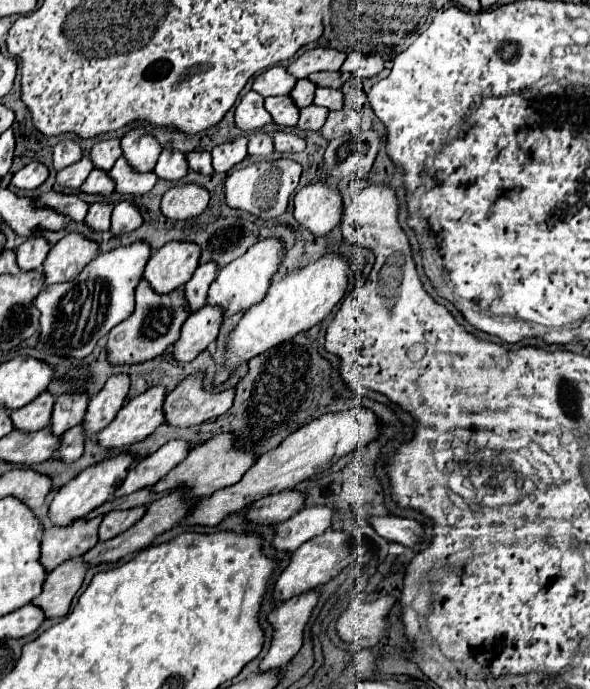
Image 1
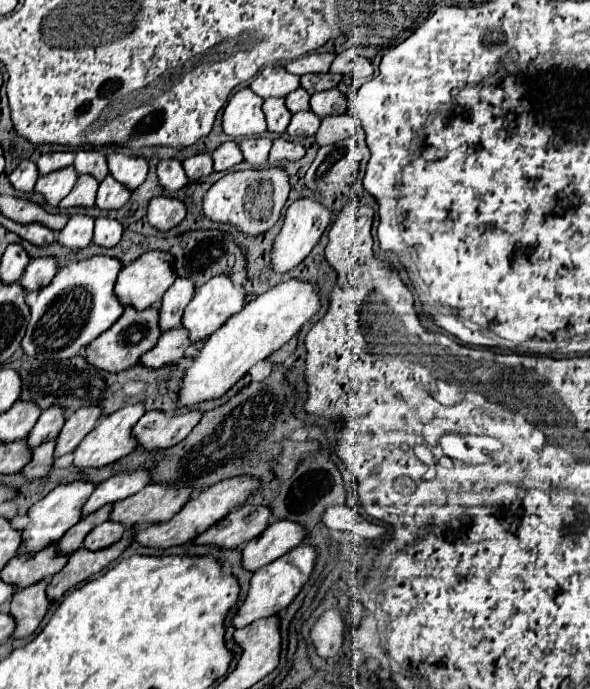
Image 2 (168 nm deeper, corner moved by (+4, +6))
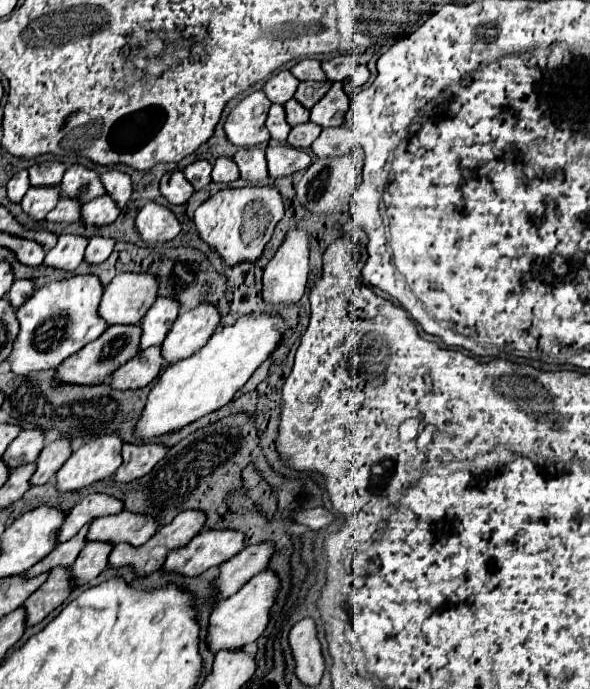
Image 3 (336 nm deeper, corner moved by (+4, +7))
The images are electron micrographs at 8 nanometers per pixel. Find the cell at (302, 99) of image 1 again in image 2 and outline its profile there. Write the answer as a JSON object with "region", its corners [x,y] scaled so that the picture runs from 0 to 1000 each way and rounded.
{"region":[[[505,126],[502,132],[488,135],[488,141],[485,141],[485,155],[488,155],[488,161],[492,161],[492,164],[522,161],[522,158],[525,158],[522,144],[525,144],[525,138],[522,138],[522,135],[515,135],[515,129],[508,129],[508,126]]]}

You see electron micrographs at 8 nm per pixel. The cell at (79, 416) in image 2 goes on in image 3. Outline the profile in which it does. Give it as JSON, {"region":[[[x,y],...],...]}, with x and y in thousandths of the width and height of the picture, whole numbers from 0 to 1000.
{"region":[[[98,633],[92,642],[78,644],[61,671],[61,685],[51,697],[54,705],[85,700],[85,694],[102,682],[102,676],[115,668],[119,659],[122,659],[122,647],[115,633]]]}

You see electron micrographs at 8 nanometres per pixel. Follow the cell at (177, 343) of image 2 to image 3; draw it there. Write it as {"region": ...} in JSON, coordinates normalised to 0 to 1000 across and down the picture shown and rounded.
{"region":[[[271,502],[241,508],[237,517],[217,522],[207,534],[193,540],[190,563],[200,563],[200,566],[244,563],[271,543],[275,531],[278,531],[278,517],[271,511]]]}

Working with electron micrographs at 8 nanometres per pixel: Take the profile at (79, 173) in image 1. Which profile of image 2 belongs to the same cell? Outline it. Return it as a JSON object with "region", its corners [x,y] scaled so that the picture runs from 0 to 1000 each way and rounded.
{"region":[[[115,242],[115,245],[105,245],[102,251],[81,251],[64,257],[58,277],[75,283],[81,298],[95,300],[122,277],[122,269],[129,266],[129,260],[132,260],[129,248]]]}

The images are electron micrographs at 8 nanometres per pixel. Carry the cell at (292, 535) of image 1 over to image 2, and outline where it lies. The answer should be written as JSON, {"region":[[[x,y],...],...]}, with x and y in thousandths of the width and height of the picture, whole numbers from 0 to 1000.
{"region":[[[495,756],[458,759],[434,782],[410,794],[410,823],[424,832],[437,829],[498,797],[508,779],[515,779],[515,774],[508,774],[508,762],[495,762]]]}

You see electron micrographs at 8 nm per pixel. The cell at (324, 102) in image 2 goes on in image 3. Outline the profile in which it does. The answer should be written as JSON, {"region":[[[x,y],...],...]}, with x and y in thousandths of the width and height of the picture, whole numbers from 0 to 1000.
{"region":[[[566,119],[553,139],[536,148],[525,160],[525,174],[546,186],[583,180],[583,165],[593,154],[593,145],[580,128],[580,119]]]}

